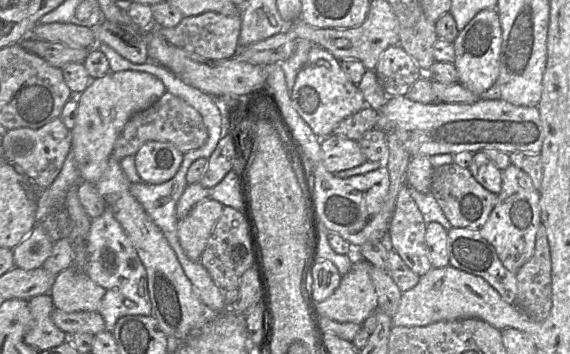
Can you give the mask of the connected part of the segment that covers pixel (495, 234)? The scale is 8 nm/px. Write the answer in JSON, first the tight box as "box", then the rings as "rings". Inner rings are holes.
{"box":[479,164,541,274],"rings":[[[513,164],[502,171],[502,190],[498,194],[498,202],[479,231],[495,248],[503,266],[514,274],[535,252],[536,235],[541,226],[539,202],[539,190],[534,187],[526,172]]]}

